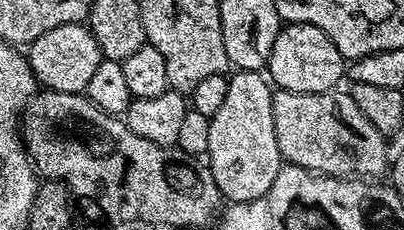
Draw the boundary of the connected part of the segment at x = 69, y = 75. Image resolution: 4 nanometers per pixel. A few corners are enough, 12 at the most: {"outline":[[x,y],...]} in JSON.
{"outline":[[66,22],[30,43],[36,83],[83,94],[104,59],[91,27]]}

